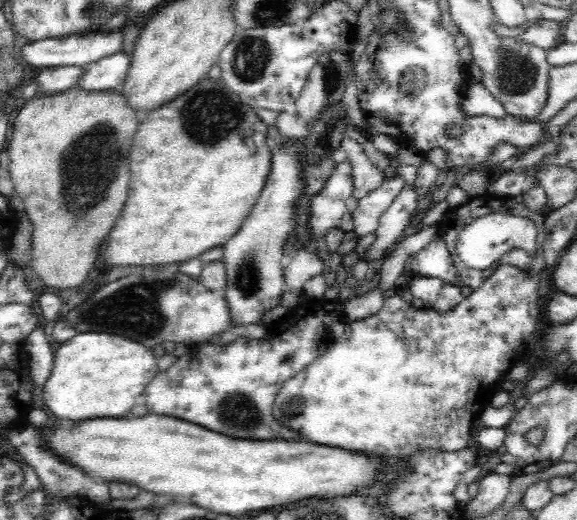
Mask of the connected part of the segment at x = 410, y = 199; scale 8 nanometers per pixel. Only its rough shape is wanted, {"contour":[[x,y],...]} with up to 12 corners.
{"contour":[[412,189],[398,194],[380,217],[366,261],[382,258],[407,227],[417,205]]}

